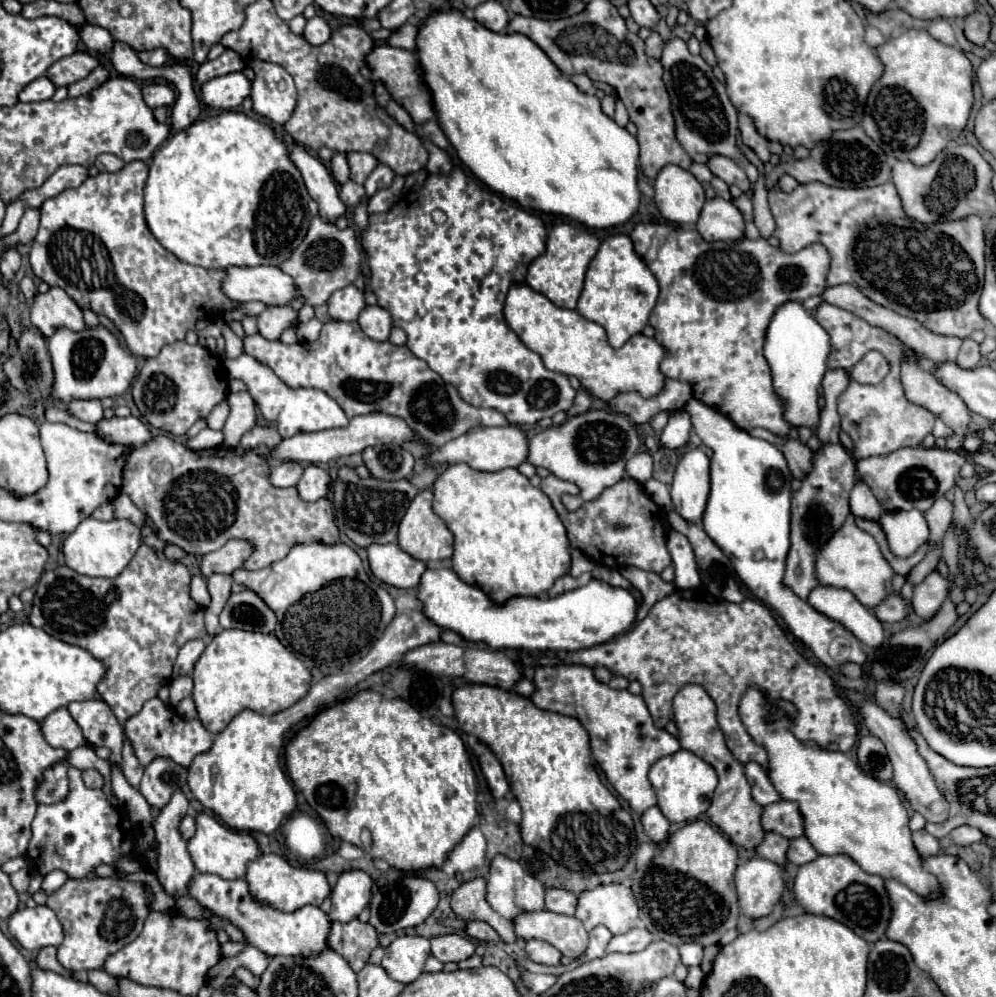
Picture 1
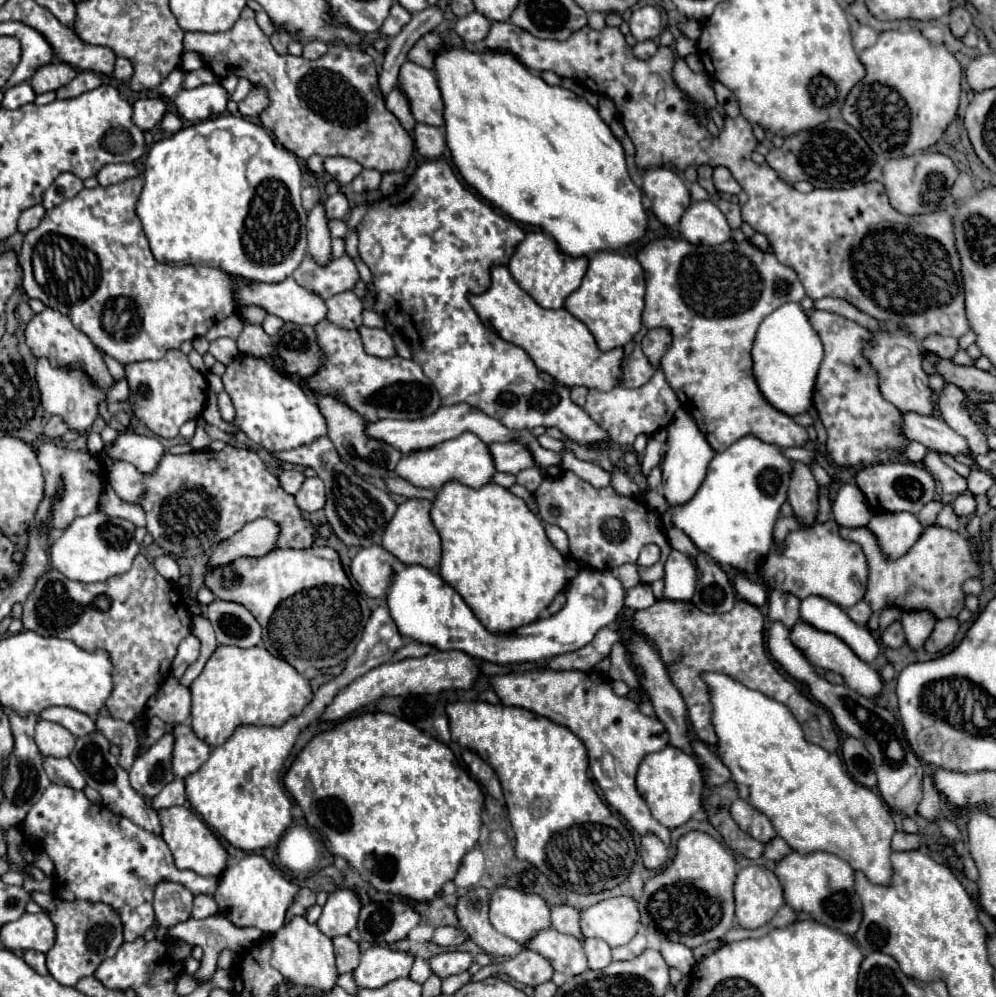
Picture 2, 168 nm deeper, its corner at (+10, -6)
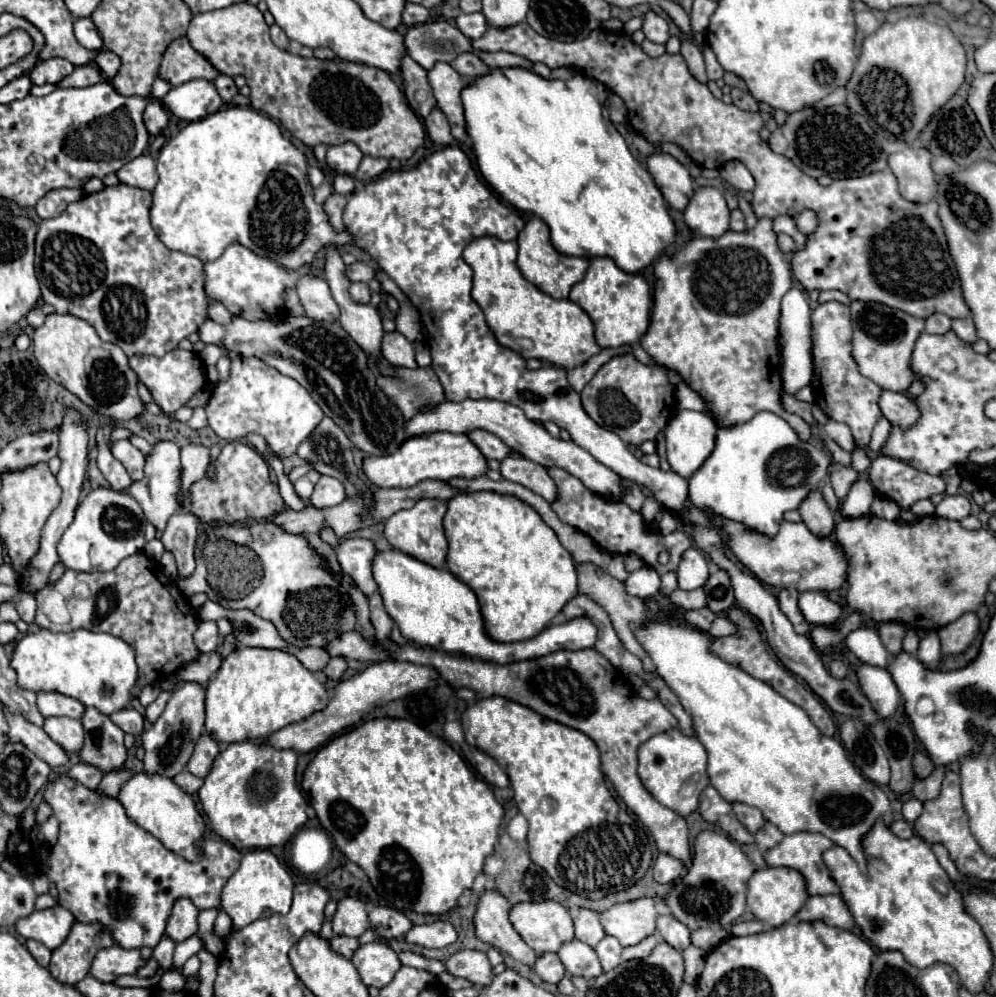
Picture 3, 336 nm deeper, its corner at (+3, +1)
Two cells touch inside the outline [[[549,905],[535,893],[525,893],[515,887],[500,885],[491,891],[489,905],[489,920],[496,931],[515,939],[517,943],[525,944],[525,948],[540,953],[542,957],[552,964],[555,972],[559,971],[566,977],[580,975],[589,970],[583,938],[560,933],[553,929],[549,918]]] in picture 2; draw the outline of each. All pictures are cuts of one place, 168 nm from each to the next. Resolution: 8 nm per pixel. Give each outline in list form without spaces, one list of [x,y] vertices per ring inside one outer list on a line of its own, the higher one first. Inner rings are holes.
[[[500,885],[491,891],[489,920],[496,931],[526,944],[536,932],[551,927],[549,905],[535,893]]]
[[[552,926],[536,932],[525,944],[525,948],[540,953],[552,964],[555,972],[559,971],[566,977],[580,975],[589,970],[583,938],[560,933]]]

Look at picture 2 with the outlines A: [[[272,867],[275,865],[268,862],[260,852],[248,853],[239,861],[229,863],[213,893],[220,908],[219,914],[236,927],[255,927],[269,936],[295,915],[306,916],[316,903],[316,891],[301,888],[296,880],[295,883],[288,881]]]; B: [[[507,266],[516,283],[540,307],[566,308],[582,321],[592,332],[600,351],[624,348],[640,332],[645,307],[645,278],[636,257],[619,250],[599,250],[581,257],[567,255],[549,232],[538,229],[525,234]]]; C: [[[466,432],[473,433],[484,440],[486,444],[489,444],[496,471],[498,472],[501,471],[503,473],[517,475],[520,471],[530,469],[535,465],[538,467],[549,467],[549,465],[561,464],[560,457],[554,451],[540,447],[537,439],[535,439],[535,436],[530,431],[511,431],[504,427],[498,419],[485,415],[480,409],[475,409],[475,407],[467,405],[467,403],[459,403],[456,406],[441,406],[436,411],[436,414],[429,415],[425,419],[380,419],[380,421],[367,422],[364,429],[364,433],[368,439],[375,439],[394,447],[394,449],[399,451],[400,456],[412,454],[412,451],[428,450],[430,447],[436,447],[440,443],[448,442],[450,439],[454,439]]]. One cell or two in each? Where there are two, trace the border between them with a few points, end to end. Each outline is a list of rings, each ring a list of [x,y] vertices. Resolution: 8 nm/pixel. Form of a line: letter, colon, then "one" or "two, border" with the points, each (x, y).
A: two, border (300, 887), (295, 895), (294, 902), (286, 913), (285, 921)
B: two, border (590, 256), (579, 285), (565, 299), (564, 307)
C: two, border (488, 443), (496, 441), (519, 442), (529, 450), (536, 464)

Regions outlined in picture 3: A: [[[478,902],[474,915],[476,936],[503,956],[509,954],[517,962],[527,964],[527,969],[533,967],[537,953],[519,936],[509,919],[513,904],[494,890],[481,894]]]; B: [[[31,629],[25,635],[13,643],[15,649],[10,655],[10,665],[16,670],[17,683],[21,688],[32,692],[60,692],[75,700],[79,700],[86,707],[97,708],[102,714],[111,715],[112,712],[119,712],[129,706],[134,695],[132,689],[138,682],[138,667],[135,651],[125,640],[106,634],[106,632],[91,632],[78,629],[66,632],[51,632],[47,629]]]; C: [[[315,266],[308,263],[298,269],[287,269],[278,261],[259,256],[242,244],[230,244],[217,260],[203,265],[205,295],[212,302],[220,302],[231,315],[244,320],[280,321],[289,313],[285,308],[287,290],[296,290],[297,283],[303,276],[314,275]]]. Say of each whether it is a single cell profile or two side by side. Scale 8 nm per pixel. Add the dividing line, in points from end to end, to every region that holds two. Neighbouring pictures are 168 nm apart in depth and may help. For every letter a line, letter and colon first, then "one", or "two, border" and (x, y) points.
A: one
B: one
C: one

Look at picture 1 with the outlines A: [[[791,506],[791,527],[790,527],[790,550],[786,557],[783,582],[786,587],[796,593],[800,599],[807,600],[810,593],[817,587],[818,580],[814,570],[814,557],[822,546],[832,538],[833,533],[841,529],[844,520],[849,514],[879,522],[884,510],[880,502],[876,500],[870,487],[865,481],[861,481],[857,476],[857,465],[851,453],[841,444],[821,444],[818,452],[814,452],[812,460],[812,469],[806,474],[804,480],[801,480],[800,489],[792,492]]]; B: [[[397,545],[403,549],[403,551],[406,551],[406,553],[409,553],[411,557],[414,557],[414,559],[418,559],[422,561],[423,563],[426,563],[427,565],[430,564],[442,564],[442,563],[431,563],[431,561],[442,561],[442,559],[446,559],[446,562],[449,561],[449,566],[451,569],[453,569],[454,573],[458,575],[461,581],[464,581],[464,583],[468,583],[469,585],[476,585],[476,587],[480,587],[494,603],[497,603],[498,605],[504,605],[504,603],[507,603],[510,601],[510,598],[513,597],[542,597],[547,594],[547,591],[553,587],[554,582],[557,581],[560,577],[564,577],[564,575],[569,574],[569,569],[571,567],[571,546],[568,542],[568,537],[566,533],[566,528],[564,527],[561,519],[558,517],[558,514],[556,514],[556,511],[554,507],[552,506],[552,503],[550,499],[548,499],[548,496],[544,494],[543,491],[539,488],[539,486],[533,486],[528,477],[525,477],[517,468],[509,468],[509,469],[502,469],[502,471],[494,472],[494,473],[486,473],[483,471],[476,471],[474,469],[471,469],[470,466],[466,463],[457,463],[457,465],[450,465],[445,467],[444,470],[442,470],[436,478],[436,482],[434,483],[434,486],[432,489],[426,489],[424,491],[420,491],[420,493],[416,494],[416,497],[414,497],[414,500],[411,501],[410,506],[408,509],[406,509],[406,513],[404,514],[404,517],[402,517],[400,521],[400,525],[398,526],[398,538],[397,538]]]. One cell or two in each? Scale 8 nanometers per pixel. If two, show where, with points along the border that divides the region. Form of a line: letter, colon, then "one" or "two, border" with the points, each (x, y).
A: two, border (857, 478), (848, 495), (848, 505), (851, 513)
B: two, border (432, 489), (432, 510), (445, 524), (453, 537), (452, 554), (449, 561)

